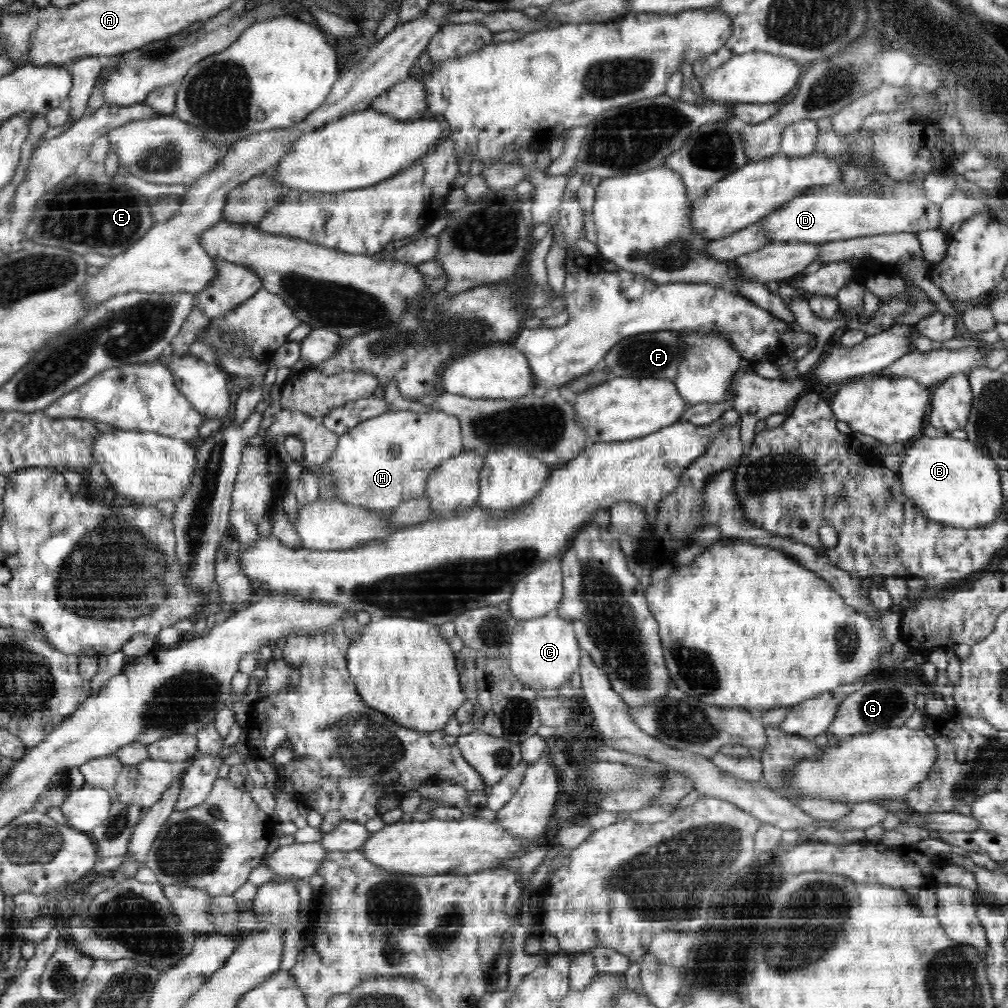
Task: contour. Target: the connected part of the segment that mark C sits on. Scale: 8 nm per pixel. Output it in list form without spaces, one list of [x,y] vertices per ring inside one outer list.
[[[554,611],[546,616],[518,622],[510,638],[507,663],[516,679],[534,691],[558,689],[566,684],[579,667],[581,648],[574,633],[574,622],[558,616]]]

